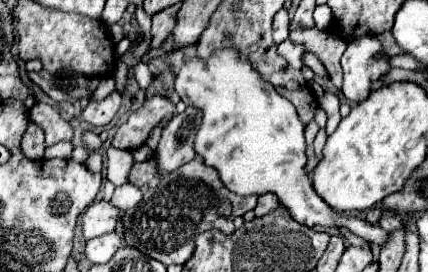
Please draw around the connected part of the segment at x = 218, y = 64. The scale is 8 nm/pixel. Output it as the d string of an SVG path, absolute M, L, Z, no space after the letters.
M223 49L213 53L209 61L199 61L187 59L179 73L175 75L175 91L187 105L197 105L203 109L203 121L195 137L195 151L205 159L207 165L213 165L221 173L221 181L225 187L233 193L239 195L263 195L263 193L277 193L279 201L283 207L289 209L289 213L299 221L309 227L347 227L351 233L381 245L387 237L387 231L383 231L379 225L371 225L359 217L343 217L337 215L321 197L317 197L315 189L309 185L307 173L303 171L305 167L305 137L303 129L305 125L299 121L295 107L281 97L267 81L257 77L257 71L251 69L249 61L241 59L235 51Z

